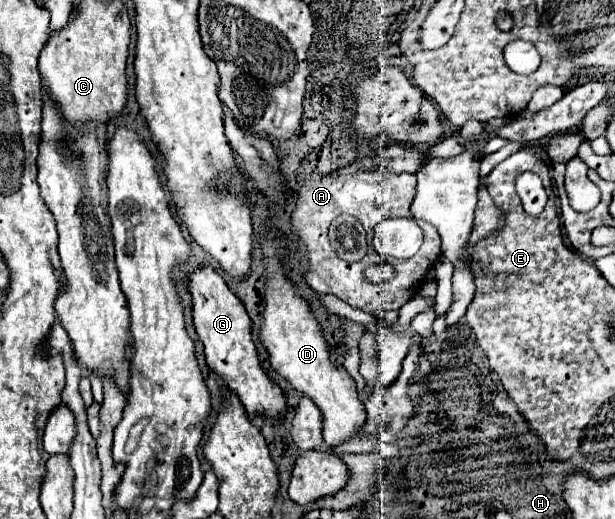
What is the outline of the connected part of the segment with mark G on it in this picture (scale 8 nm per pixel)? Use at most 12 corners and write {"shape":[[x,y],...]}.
{"shape":[[212,266],[190,272],[206,364],[250,416],[286,398],[258,362],[252,320]]}

